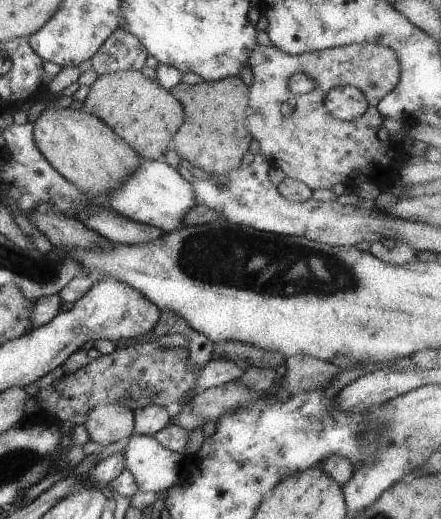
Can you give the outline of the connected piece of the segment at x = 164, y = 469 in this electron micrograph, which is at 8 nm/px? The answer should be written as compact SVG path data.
M133 434L124 452L125 468L133 474L138 490L159 492L171 488L181 475L182 453L161 446L154 436Z

